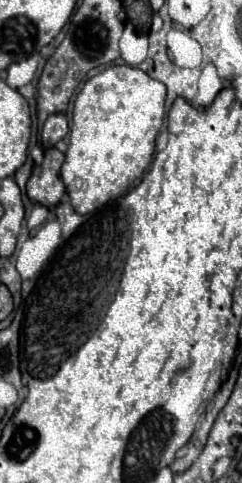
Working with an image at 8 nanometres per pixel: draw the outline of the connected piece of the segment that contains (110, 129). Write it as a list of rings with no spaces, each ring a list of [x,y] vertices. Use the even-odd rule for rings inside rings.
[[[114,65],[92,79],[88,79],[74,101],[74,119],[70,129],[70,143],[66,151],[66,161],[62,165],[62,179],[70,205],[76,213],[86,215],[107,205],[116,203],[118,198],[128,191],[128,187],[142,177],[154,157],[154,141],[164,121],[164,83],[148,77],[142,69],[130,65]]]

